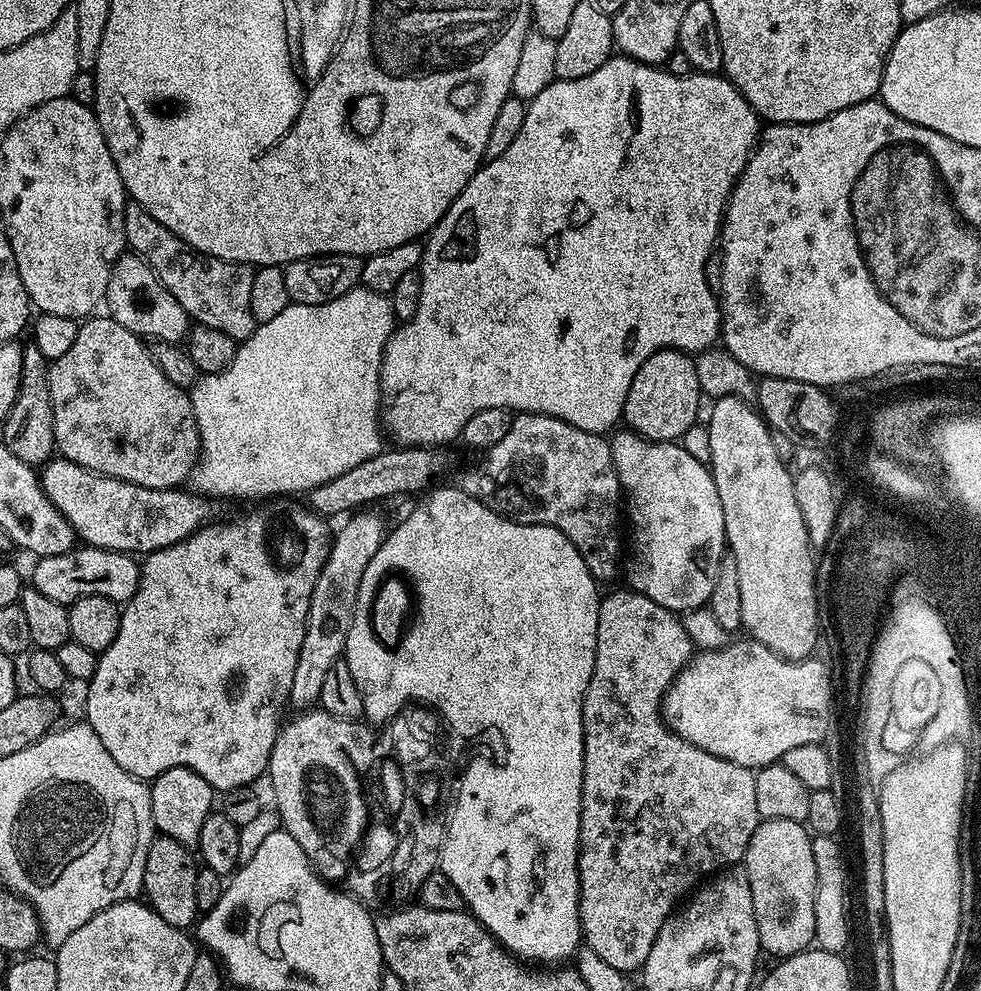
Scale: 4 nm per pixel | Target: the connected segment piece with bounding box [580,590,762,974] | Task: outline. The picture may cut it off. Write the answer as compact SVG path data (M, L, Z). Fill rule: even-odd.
M631 590L623 591L612 592L609 596L607 593L601 599L598 610L598 646L594 658L594 674L590 678L590 686L586 690L582 706L582 718L584 719L582 802L584 808L580 811L580 929L586 944L593 948L599 958L602 958L607 965L614 966L614 969L631 974L631 972L639 973L643 969L662 926L677 907L676 900L683 901L705 878L739 865L746 854L751 836L755 828L760 825L762 818L758 814L758 794L755 793L756 772L753 769L743 768L734 762L718 758L714 754L706 754L706 750L674 734L664 721L662 711L664 696L676 680L676 676L688 666L689 660L694 655L694 645L684 629L683 619L677 613L658 606L658 602L650 602L650 598L642 594Z

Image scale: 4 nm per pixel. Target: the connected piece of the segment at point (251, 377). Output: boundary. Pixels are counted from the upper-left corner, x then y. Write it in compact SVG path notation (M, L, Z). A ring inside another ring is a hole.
M357 286L350 289L346 294L342 294L338 298L334 298L330 302L322 302L321 304L289 303L288 308L286 310L282 310L282 314L278 314L278 318L270 318L270 322L260 324L259 327L257 327L256 333L253 334L249 340L243 341L243 343L237 347L234 362L227 370L225 370L225 372L205 375L203 380L196 387L191 389L190 395L196 409L198 423L200 425L201 439L204 445L202 463L199 465L198 471L195 473L194 481L196 480L197 484L195 487L199 489L205 497L213 498L212 496L221 496L224 500L264 500L267 496L284 496L287 492L301 492L301 494L307 494L311 492L312 489L322 486L326 482L330 482L342 474L346 474L348 470L354 470L356 466L362 466L362 462L366 462L366 458L374 458L378 455L378 453L382 450L382 444L380 444L380 428L382 432L381 368L384 362L385 345L388 344L393 333L398 327L398 319L396 320L396 308L388 300L391 299L389 299L389 297L383 292L375 292L369 288Z

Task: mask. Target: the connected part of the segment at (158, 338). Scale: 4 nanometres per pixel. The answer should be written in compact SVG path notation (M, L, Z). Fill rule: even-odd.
M139 254L121 255L112 277L110 300L113 312L111 319L117 320L126 330L130 330L148 342L180 344L189 335L190 317L188 311L178 302L178 298L160 281L160 276L150 266L150 262Z

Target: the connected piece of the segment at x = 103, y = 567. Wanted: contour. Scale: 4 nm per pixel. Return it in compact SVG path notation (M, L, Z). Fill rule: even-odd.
M77 546L66 554L41 556L35 561L36 569L30 576L31 587L36 588L46 598L65 606L77 604L87 596L101 596L117 602L127 602L136 596L141 587L142 568L135 564L131 555L111 552L109 548Z

